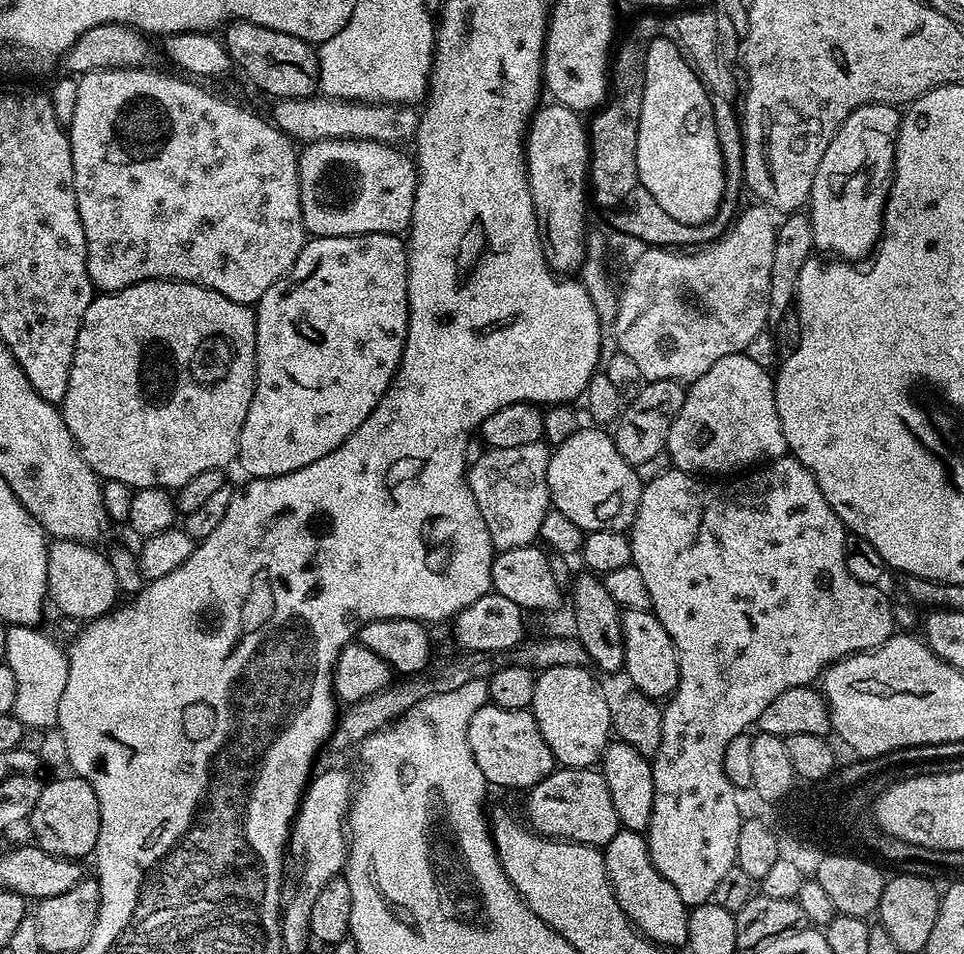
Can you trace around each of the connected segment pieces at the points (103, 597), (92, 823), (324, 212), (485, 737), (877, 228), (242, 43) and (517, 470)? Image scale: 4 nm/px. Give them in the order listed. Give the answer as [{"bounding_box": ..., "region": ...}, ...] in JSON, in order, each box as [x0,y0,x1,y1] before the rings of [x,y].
[{"bounding_box":[47,539,121,620],"region":[[[53,539],[47,545],[47,599],[51,607],[53,604],[62,615],[69,616],[72,620],[96,620],[117,607],[116,596],[119,597],[121,591],[114,574],[114,566],[110,566],[107,555],[98,549],[99,547],[84,544],[81,540]]]},{"bounding_box":[30,774,100,861],"region":[[[67,774],[61,780],[52,780],[41,787],[38,802],[34,802],[30,815],[32,836],[36,847],[46,850],[55,856],[65,856],[68,860],[83,861],[83,856],[91,857],[96,850],[98,834],[100,833],[100,811],[98,810],[98,794],[94,794],[94,786],[81,776]]]},{"bounding_box":[298,140,416,236],"region":[[[313,140],[298,152],[298,186],[305,233],[318,236],[361,236],[371,232],[407,233],[416,197],[416,165],[399,147],[377,140]]]},{"bounding_box":[468,702,557,790],"region":[[[491,702],[483,704],[478,714],[470,718],[468,741],[478,770],[482,770],[489,785],[495,787],[497,784],[500,788],[527,790],[545,780],[557,767],[550,746],[546,746],[546,738],[542,738],[542,730],[538,730],[534,714],[527,708],[506,710]]]},{"bounding_box":[806,104,901,262],"region":[[[864,104],[842,122],[830,146],[826,146],[822,162],[818,162],[814,186],[808,195],[806,214],[810,218],[814,234],[813,249],[820,251],[821,248],[824,251],[821,253],[831,254],[844,262],[860,262],[856,260],[873,255],[884,231],[884,207],[888,201],[888,192],[892,189],[896,163],[896,133],[900,130],[901,119],[901,113],[891,104]]]},{"bounding_box":[222,20,320,100],"region":[[[233,20],[223,29],[222,43],[228,56],[237,69],[244,71],[244,76],[256,88],[261,88],[266,95],[276,100],[303,100],[313,95],[320,87],[320,58],[317,49],[305,40],[294,38],[285,32],[270,30],[266,26],[252,24],[248,20]]]},{"bounding_box":[467,444,551,551],"region":[[[531,444],[530,446],[516,446],[509,449],[491,448],[485,449],[478,462],[472,464],[467,471],[468,485],[474,500],[478,504],[478,510],[486,521],[486,528],[490,533],[493,549],[504,551],[516,549],[518,546],[532,544],[540,535],[542,519],[551,507],[551,496],[548,488],[548,464],[551,453],[543,444]]]}]

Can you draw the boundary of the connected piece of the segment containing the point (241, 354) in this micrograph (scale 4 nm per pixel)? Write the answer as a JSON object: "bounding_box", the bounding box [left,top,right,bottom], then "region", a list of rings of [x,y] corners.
{"bounding_box":[62,280,256,490],"region":[[[140,280],[134,286],[123,288],[117,292],[106,292],[103,294],[93,295],[90,306],[86,310],[86,314],[82,318],[82,326],[78,330],[78,342],[74,346],[74,358],[70,366],[70,378],[66,386],[66,394],[62,401],[62,411],[64,413],[64,421],[70,430],[72,437],[76,439],[76,445],[80,447],[82,458],[86,458],[86,462],[92,467],[96,475],[104,480],[113,480],[114,482],[126,482],[133,488],[139,490],[142,488],[166,488],[175,490],[182,487],[186,482],[190,482],[190,478],[195,478],[197,474],[206,474],[206,470],[227,469],[227,464],[237,459],[240,454],[240,435],[242,434],[242,426],[246,422],[246,414],[250,410],[250,402],[254,398],[254,390],[256,389],[256,314],[249,305],[239,304],[230,298],[226,298],[222,294],[218,294],[209,288],[203,288],[197,284],[187,284],[184,280]]]}

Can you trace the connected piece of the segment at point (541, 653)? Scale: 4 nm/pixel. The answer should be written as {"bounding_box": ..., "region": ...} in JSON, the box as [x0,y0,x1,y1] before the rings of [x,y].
{"bounding_box":[330,635,589,750],"region":[[[573,635],[552,636],[540,640],[525,639],[507,651],[459,651],[456,656],[448,656],[431,661],[420,671],[407,673],[395,679],[378,694],[360,699],[359,702],[347,705],[337,717],[336,727],[333,728],[330,744],[338,750],[359,745],[372,732],[385,728],[401,716],[408,709],[412,709],[418,702],[424,701],[434,694],[446,694],[458,690],[461,686],[472,681],[488,680],[500,669],[508,665],[526,666],[536,672],[544,671],[554,666],[580,666],[589,663],[585,647]]]}

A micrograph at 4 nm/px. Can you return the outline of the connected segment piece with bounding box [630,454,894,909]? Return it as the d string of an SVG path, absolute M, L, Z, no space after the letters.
M790 454L771 461L767 466L757 467L747 474L740 474L723 482L716 478L701 478L691 472L669 470L643 485L636 517L630 529L632 564L638 570L638 574L642 574L642 582L646 582L646 590L650 590L651 611L656 613L666 634L670 634L674 642L680 671L678 686L662 708L664 713L662 742L658 746L656 755L650 760L654 778L654 810L650 814L646 839L650 850L650 862L654 862L654 870L658 870L658 874L662 874L662 878L666 878L666 882L670 882L670 886L678 890L678 898L682 898L682 902L688 905L689 909L709 903L719 880L730 869L736 867L742 815L740 816L740 804L736 801L737 789L732 787L730 778L726 778L724 769L726 746L730 746L730 742L734 742L736 736L745 735L749 731L748 727L751 724L753 727L759 721L762 710L766 710L766 706L770 706L770 702L774 702L778 694L786 694L786 690L791 688L802 688L819 681L825 668L837 664L847 656L880 648L894 635L893 601L888 601L879 592L881 589L877 585L858 582L858 578L854 578L850 570L846 570L845 535L843 522L838 518L838 514L834 514L830 502L826 502L822 490L818 490L818 482L814 482L814 474L810 474L810 470L806 470L806 466L802 466L802 462L798 462Z

